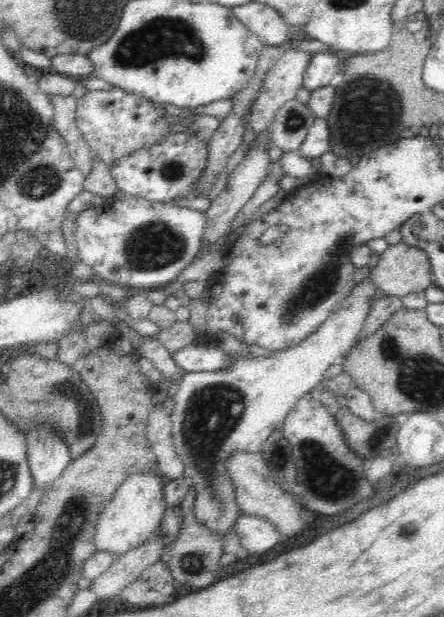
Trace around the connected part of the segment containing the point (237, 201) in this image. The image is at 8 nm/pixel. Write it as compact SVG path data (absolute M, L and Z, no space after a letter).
M268 125L268 129L254 133L254 137L255 140L250 144L255 143L253 150L250 150L248 153L246 150L245 156L234 168L234 171L228 175L229 178L228 183L226 183L226 188L221 192L218 198L212 201L212 205L210 205L210 208L205 212L206 227L204 227L203 230L204 247L202 247L201 254L219 246L222 238L229 233L230 225L233 223L236 215L238 215L238 211L255 195L259 185L267 179L267 169L270 167L270 163L272 163L272 160L268 157L268 152L266 152L266 144L271 142L271 126Z

